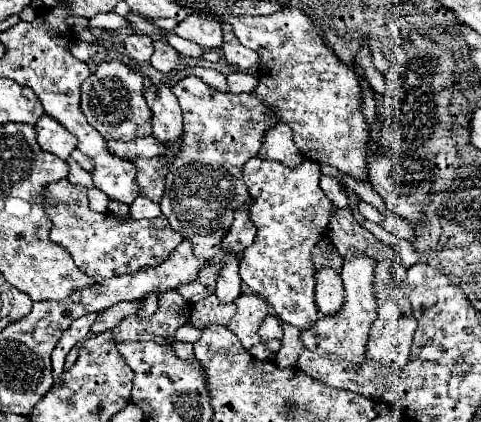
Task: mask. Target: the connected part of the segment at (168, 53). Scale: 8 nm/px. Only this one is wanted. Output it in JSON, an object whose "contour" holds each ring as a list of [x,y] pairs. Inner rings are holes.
{"contour":[[[154,41],[154,53],[150,57],[150,65],[160,73],[172,73],[180,69],[180,53],[164,41]]]}

